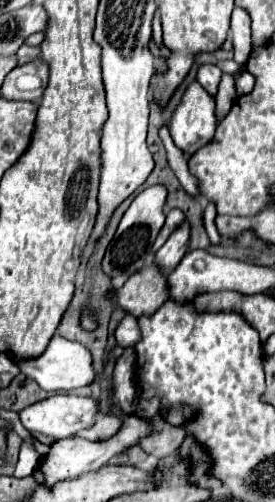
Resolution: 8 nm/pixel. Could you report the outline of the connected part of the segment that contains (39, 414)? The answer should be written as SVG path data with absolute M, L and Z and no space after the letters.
M53 395L25 407L19 417L27 431L47 437L73 437L95 423L97 403L91 397Z

